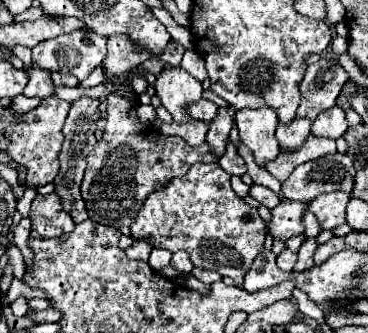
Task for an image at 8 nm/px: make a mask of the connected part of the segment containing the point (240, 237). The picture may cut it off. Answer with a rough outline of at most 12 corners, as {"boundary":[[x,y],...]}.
{"boundary":[[218,164],[152,192],[134,240],[236,286],[266,224]]}

